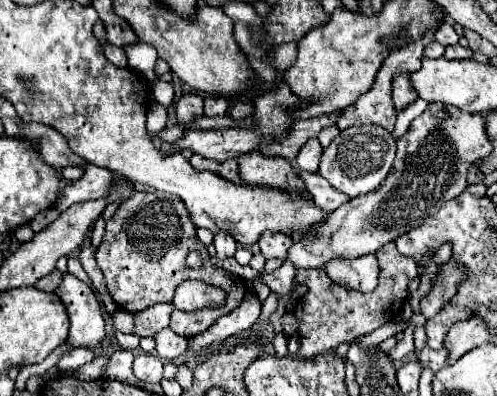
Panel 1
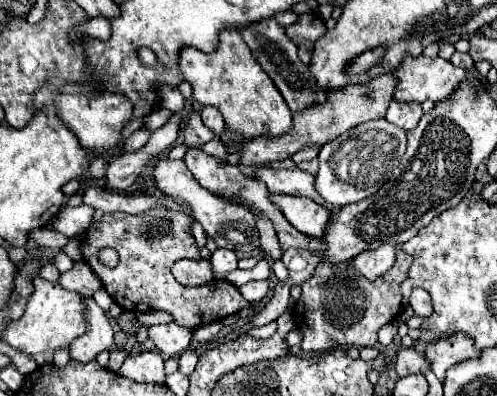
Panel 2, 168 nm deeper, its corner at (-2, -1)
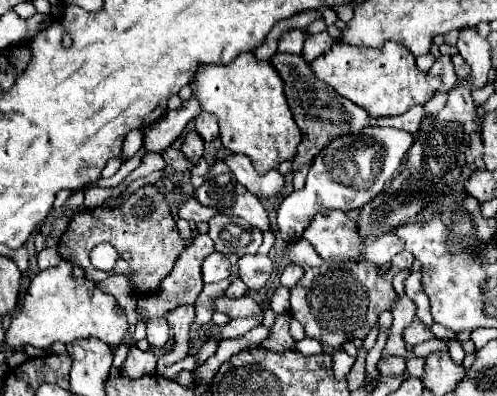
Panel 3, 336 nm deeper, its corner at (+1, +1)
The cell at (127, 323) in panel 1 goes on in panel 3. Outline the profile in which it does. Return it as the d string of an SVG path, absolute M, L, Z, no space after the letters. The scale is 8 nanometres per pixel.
M161 316L161 318L151 318L147 322L147 340L153 348L163 348L165 342L171 338L169 334L169 324L167 320Z

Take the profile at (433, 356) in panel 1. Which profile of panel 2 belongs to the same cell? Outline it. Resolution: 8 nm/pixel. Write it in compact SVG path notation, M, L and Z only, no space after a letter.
M402 348L398 352L398 358L396 358L396 374L400 378L402 376L408 376L408 374L428 372L428 370L430 370L428 358L424 354L420 354L420 350L416 350L416 348Z

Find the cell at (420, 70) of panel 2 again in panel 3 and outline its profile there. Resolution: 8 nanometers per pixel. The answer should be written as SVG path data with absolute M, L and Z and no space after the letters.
M337 42L319 58L309 62L309 66L317 78L329 84L337 94L367 110L373 118L405 114L415 104L425 104L429 96L441 86L439 78L419 72L413 54L409 54L409 50L397 42L385 42L381 50L357 48Z

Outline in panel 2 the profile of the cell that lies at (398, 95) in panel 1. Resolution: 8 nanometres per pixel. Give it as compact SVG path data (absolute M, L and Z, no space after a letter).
M392 100L386 112L386 118L388 122L392 122L402 130L412 130L422 118L422 108L420 104L400 104L400 100Z

